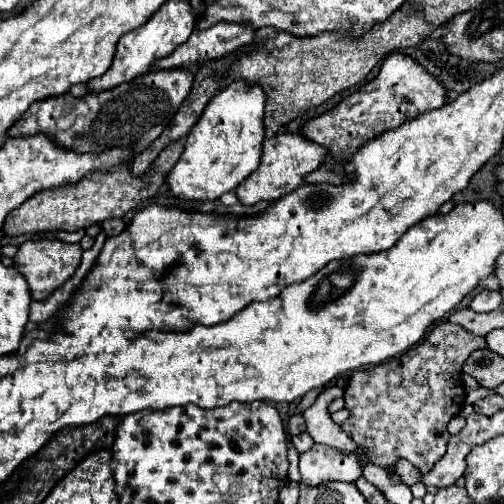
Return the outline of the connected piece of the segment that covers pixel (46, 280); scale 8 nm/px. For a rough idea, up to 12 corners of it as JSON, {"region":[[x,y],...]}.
{"region":[[55,238],[27,240],[13,262],[33,300],[75,274],[83,248]]}

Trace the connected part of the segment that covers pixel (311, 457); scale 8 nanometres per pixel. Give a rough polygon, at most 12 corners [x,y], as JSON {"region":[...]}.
{"region":[[315,444],[299,456],[303,484],[357,482],[355,452]]}

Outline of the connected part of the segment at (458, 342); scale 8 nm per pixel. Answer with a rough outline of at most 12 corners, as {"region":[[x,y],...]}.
{"region":[[449,320],[359,370],[341,424],[375,466],[443,456],[461,368],[487,348]]}

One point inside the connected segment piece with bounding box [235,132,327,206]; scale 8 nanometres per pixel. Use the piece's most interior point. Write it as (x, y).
(287, 158)

